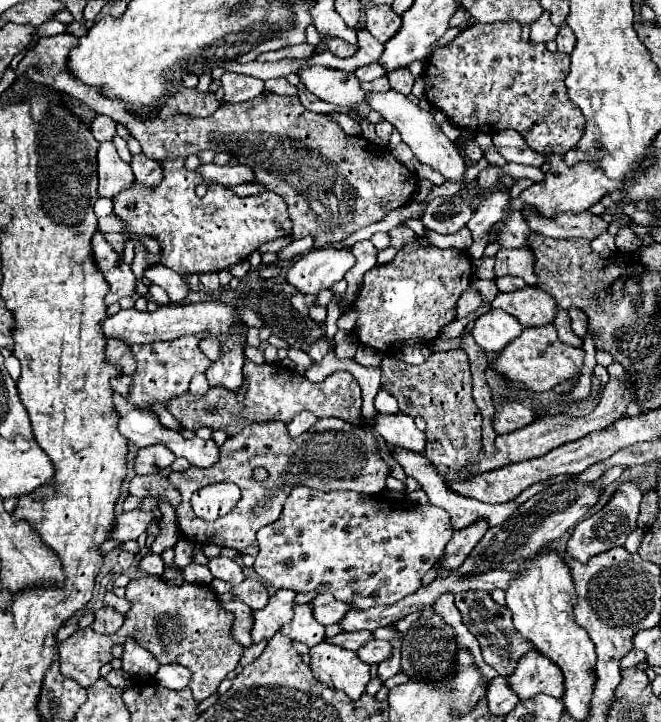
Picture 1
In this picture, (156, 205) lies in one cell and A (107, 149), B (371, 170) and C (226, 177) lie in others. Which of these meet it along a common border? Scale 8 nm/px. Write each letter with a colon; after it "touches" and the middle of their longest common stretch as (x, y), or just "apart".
A: touches (124, 190)
B: touches (286, 205)
C: touches (208, 186)

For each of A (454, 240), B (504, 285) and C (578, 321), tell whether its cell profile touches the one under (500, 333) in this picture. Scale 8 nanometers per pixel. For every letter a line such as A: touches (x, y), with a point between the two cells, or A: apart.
A: apart
B: apart
C: apart

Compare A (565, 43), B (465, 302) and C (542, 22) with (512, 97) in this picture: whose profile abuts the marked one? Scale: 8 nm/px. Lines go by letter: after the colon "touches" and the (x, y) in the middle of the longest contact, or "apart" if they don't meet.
A: touches (563, 52)
B: apart
C: touches (535, 43)

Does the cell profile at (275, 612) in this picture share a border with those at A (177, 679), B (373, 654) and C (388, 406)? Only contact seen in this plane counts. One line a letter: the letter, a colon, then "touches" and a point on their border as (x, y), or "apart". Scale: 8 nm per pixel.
A: apart
B: apart
C: apart

